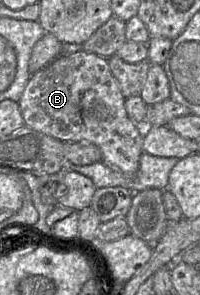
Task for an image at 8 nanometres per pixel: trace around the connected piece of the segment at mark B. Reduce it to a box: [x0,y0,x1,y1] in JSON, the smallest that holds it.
[18,51,145,177]

